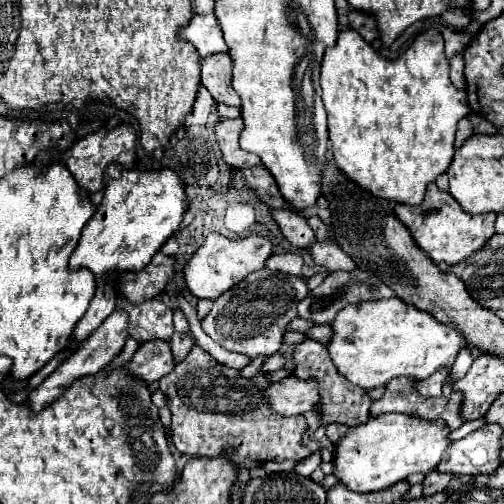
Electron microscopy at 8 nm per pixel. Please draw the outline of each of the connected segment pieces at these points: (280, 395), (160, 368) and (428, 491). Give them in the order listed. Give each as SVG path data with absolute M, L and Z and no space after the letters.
M284 377L266 389L272 409L280 415L300 415L316 405L316 381L300 381L300 377Z
M144 341L144 345L138 347L136 355L128 363L130 373L146 383L168 375L174 367L176 361L172 361L172 349L168 341Z
M436 469L432 473L426 475L424 479L424 495L434 495L438 491L444 491L448 487L448 483L452 481L452 473L436 473Z

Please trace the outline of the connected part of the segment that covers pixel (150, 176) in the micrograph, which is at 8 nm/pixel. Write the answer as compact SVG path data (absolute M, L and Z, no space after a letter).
M120 163L106 167L104 183L104 199L82 231L80 243L70 257L70 269L88 267L94 275L144 269L152 255L160 251L166 239L172 237L184 221L184 213L188 209L184 183L170 167L136 171Z

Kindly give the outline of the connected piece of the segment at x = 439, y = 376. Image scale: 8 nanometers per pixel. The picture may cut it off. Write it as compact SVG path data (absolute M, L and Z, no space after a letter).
M440 369L436 371L432 377L416 383L416 391L422 395L422 397L440 397L443 395L442 388L444 385L444 379L446 379L448 371L446 369Z

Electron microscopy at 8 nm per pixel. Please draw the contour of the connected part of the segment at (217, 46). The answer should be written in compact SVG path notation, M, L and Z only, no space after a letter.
M194 15L190 23L184 29L180 29L180 37L192 41L200 57L228 53L228 45L222 39L216 15Z

